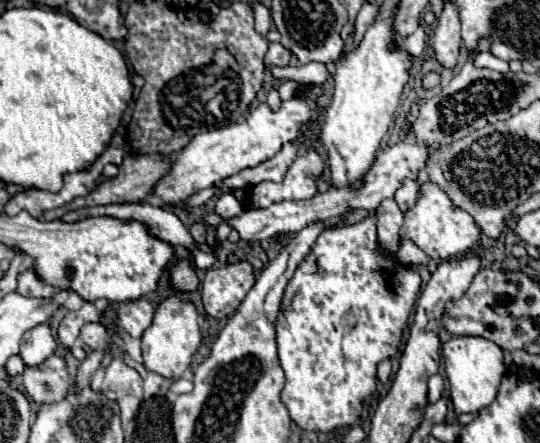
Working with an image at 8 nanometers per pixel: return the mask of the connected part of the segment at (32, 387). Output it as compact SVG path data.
M55 354L39 366L25 366L23 384L27 394L37 404L59 402L61 398L65 398L67 390L71 388L71 376L65 368L65 360Z

